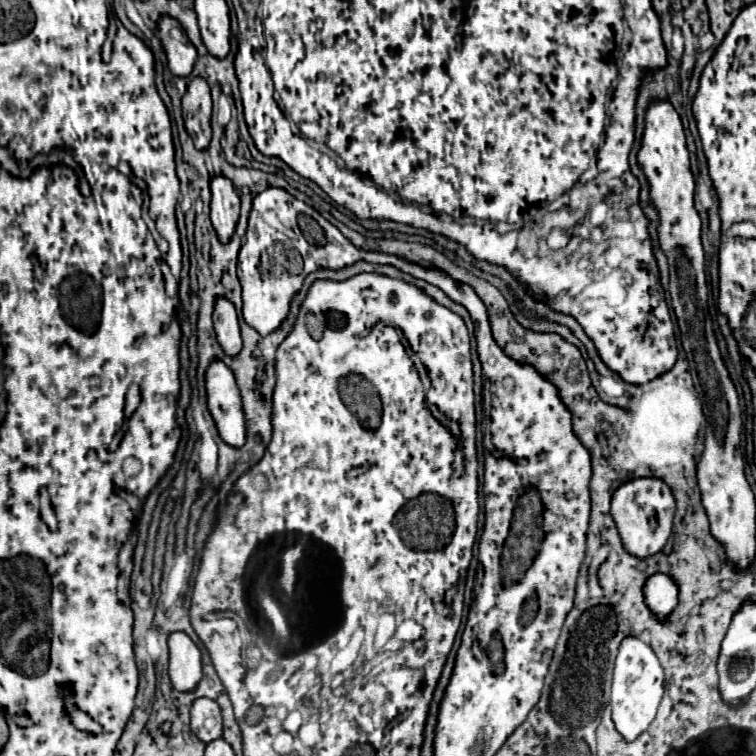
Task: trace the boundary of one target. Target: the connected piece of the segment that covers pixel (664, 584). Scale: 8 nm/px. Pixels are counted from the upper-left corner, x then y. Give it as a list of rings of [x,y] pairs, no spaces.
[[[654,574],[644,582],[644,602],[648,610],[658,618],[658,622],[666,622],[668,616],[678,606],[678,584],[670,574]]]

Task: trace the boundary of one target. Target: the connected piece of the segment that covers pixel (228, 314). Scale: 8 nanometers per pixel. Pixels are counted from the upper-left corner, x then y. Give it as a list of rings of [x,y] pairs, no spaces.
[[[220,298],[218,306],[214,308],[214,330],[226,356],[238,356],[242,350],[238,314],[234,304],[224,298]]]

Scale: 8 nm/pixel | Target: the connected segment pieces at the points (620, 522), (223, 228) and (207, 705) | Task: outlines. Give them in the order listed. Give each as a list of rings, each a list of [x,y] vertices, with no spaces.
[[[634,478],[614,492],[610,513],[618,532],[622,536],[624,548],[638,558],[648,558],[660,552],[670,538],[672,520],[676,512],[676,502],[670,486],[660,478]]]
[[[213,178],[210,182],[212,202],[210,202],[210,220],[222,244],[228,244],[238,218],[240,218],[240,198],[232,182],[226,178]]]
[[[198,698],[192,704],[192,722],[190,728],[192,732],[204,742],[212,742],[222,736],[222,716],[220,716],[220,706],[210,700],[210,698]]]

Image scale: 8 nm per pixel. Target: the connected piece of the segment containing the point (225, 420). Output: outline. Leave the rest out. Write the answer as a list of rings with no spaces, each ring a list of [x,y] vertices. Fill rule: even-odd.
[[[212,362],[206,370],[206,390],[208,410],[216,422],[220,438],[234,448],[242,448],[246,442],[246,420],[232,370],[222,366],[222,362]]]

